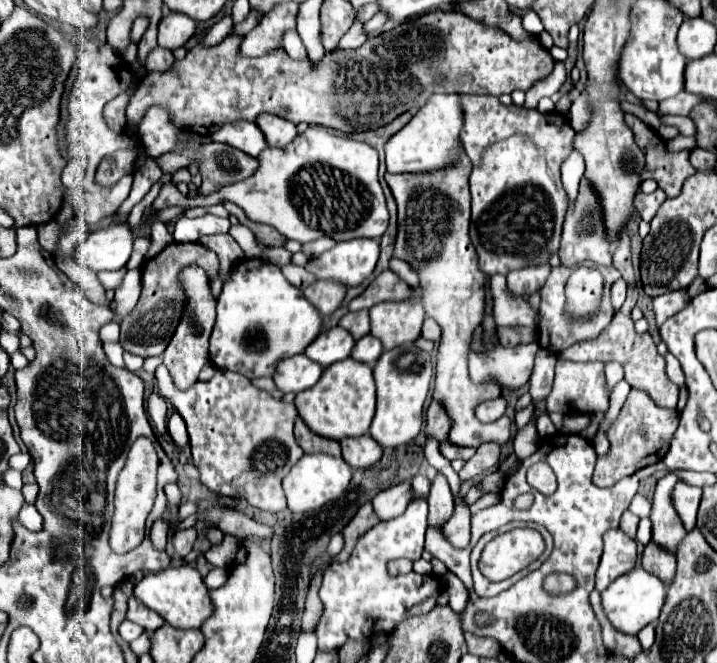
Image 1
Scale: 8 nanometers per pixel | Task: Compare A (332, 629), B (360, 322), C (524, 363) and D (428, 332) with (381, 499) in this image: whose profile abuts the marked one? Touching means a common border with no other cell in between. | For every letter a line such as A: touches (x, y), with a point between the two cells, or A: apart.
A: touches (398, 515)
B: apart
C: apart
D: apart

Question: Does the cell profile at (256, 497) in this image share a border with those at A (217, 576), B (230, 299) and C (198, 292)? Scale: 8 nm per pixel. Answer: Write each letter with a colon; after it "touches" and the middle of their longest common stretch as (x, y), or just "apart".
A: apart
B: touches (236, 372)
C: touches (173, 380)

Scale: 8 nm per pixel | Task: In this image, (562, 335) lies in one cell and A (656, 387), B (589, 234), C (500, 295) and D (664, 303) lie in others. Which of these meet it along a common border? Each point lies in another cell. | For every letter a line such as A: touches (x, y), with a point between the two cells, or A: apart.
A: touches (588, 339)
B: touches (604, 265)
C: touches (538, 318)
D: apart

